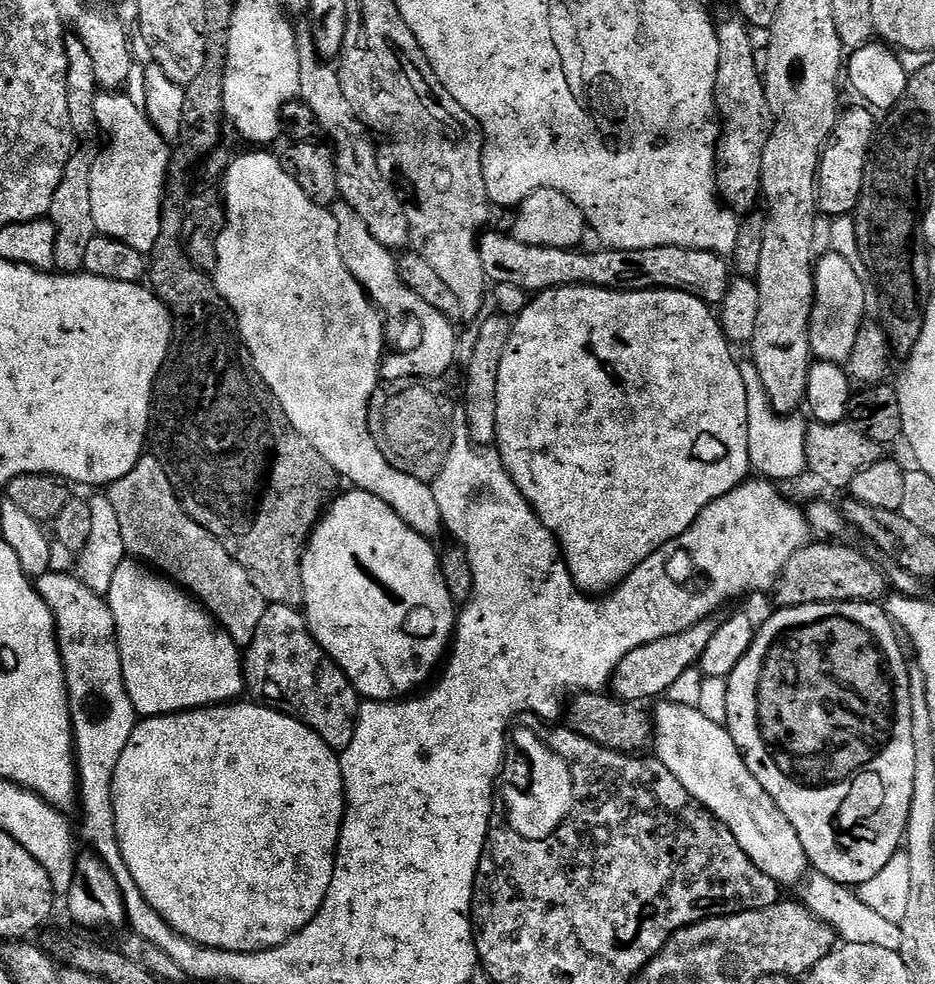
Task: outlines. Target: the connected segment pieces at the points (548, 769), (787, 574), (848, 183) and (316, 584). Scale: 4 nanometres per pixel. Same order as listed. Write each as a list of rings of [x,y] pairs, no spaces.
[[[515,725],[511,727],[505,739],[504,763],[502,765],[502,800],[506,806],[507,825],[530,841],[541,841],[549,837],[567,818],[573,804],[573,782],[568,763],[560,755],[554,754],[551,745],[543,740],[530,728]]]
[[[844,542],[805,543],[786,562],[782,574],[776,579],[774,597],[781,608],[807,604],[842,604],[849,600],[880,602],[890,588],[890,580],[870,557]]]
[[[859,106],[860,108],[848,108],[845,107],[843,111],[841,111],[840,115],[836,117],[836,125],[834,126],[834,130],[832,131],[832,136],[828,140],[828,145],[824,147],[824,153],[820,156],[820,169],[818,170],[818,174],[816,175],[816,207],[819,209],[823,215],[830,217],[837,216],[852,216],[855,213],[857,206],[860,205],[860,195],[862,194],[862,186],[864,185],[864,171],[868,168],[868,162],[872,155],[872,149],[878,139],[878,120],[876,124],[876,120],[872,115],[874,115],[873,109],[868,106]]]
[[[341,491],[329,503],[326,511],[320,517],[320,523],[312,529],[312,536],[308,539],[308,546],[304,550],[302,558],[302,586],[304,587],[302,611],[304,619],[308,621],[308,628],[312,631],[313,638],[322,646],[324,653],[343,670],[348,681],[355,686],[356,691],[364,700],[404,698],[423,689],[437,675],[438,669],[449,651],[456,630],[458,604],[452,600],[450,590],[447,589],[446,578],[443,577],[441,568],[441,557],[437,550],[435,552],[432,549],[433,541],[429,537],[418,534],[410,526],[406,526],[406,522],[402,522],[402,518],[398,518],[398,514],[394,514],[394,510],[390,506],[386,506],[386,502],[382,502],[382,498],[369,492],[347,491]]]

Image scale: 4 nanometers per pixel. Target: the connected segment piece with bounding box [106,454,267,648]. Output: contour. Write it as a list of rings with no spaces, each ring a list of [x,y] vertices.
[[[154,454],[141,456],[134,470],[125,478],[109,485],[106,494],[113,503],[117,521],[121,524],[121,535],[125,553],[133,559],[151,564],[157,571],[180,583],[201,603],[224,631],[231,634],[232,641],[239,648],[245,648],[253,640],[254,630],[262,620],[267,604],[254,582],[242,566],[238,566],[229,552],[205,527],[194,522],[177,497],[165,468]]]

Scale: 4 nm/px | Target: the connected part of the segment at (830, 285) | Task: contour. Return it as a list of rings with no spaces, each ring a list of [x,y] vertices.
[[[831,250],[819,257],[814,264],[814,298],[810,318],[810,346],[817,361],[843,365],[854,350],[858,330],[866,322],[868,292],[864,280],[856,268],[847,260],[845,253]]]

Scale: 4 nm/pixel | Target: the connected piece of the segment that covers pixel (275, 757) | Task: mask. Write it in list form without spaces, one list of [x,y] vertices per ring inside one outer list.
[[[229,702],[211,708],[193,708],[190,712],[175,712],[172,716],[150,716],[141,719],[136,728],[130,734],[130,742],[126,742],[126,750],[122,750],[122,758],[118,758],[118,770],[114,770],[114,782],[112,783],[112,797],[114,798],[114,818],[116,819],[116,829],[118,830],[118,846],[122,846],[122,858],[126,858],[126,866],[130,874],[134,877],[134,882],[138,882],[138,890],[162,914],[162,918],[178,934],[190,938],[190,942],[198,942],[207,948],[217,948],[218,950],[230,950],[231,952],[264,952],[267,948],[277,948],[282,946],[298,930],[302,930],[318,914],[322,902],[326,898],[326,890],[330,890],[330,882],[334,878],[334,862],[336,861],[336,851],[340,841],[340,827],[344,825],[344,779],[340,769],[340,757],[314,730],[307,728],[301,720],[295,720],[292,716],[277,710],[272,706],[265,706],[260,702],[252,704],[240,704],[244,702]]]

